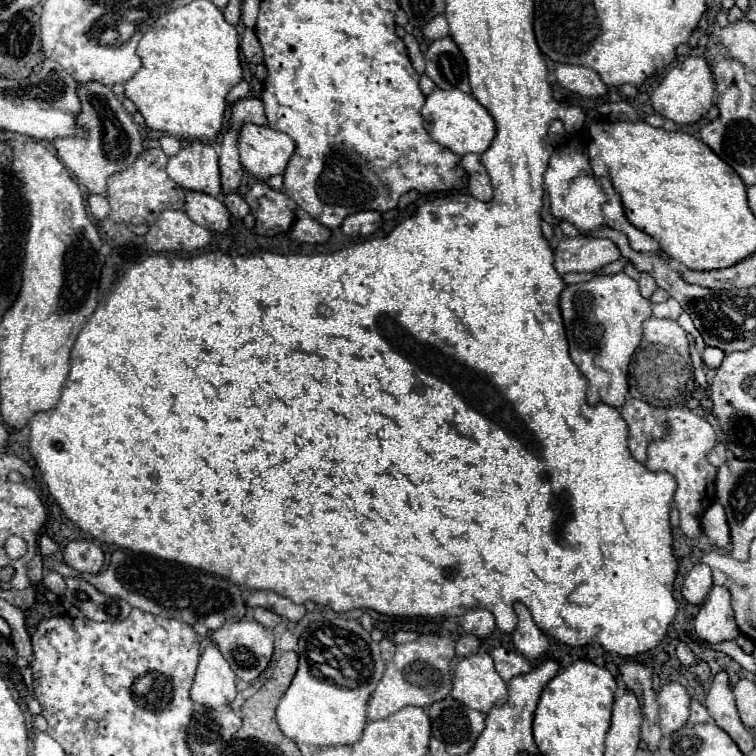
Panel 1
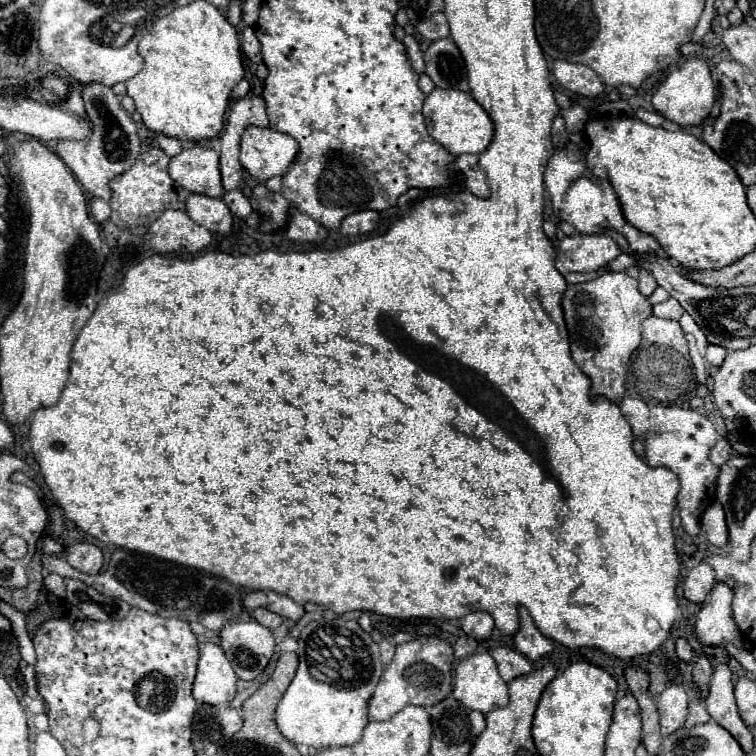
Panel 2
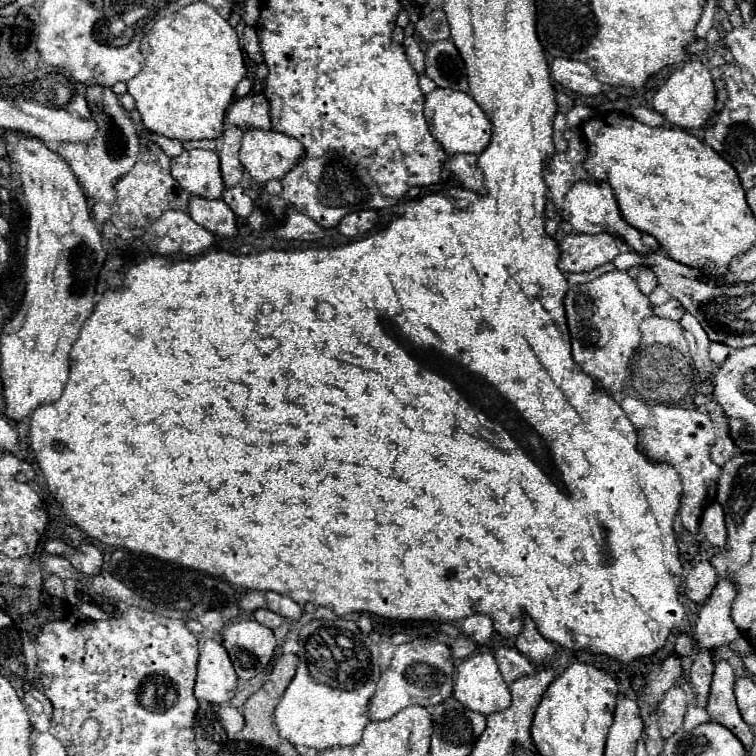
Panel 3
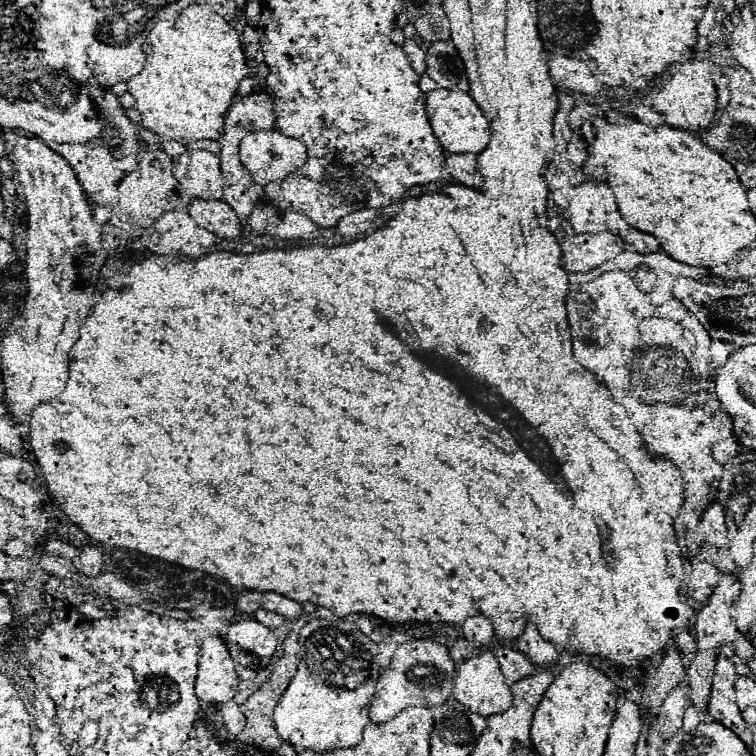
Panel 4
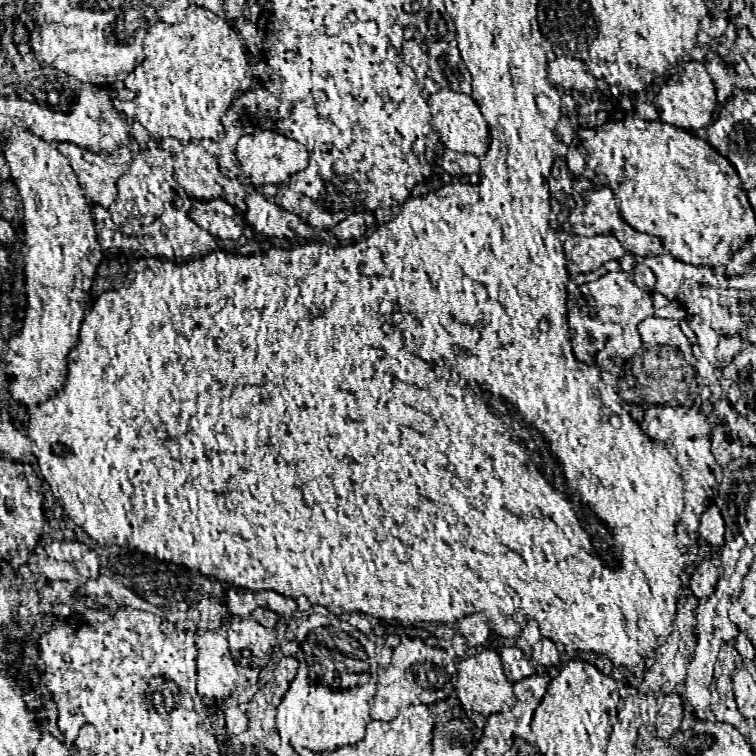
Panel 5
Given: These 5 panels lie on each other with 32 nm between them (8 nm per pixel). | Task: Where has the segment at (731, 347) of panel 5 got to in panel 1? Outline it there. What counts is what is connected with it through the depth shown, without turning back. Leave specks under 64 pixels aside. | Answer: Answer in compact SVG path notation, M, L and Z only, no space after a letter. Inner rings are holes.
M708 346L708 348L702 352L702 360L704 360L710 368L718 368L718 366L720 366L720 362L722 362L722 358L724 358L724 354L726 354L724 350Z

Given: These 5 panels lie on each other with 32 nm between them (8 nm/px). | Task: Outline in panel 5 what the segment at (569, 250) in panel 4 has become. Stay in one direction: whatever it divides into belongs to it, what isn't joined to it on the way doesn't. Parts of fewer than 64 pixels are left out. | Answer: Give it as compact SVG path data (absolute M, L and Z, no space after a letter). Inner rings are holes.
M570 234L562 246L570 274L590 272L610 258L624 256L624 248L612 234L596 234L596 236Z

